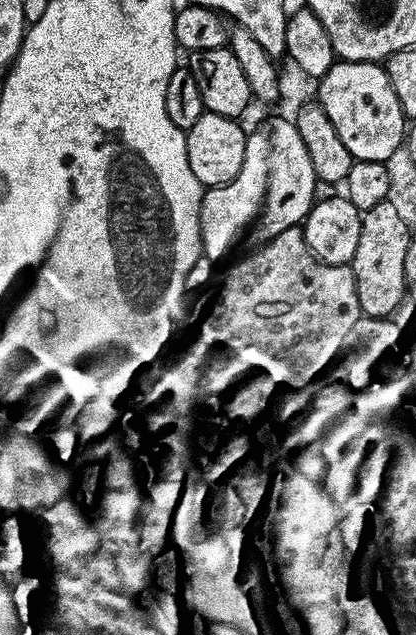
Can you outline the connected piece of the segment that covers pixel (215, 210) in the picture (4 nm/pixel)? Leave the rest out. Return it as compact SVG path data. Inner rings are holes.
M269 118L257 131L250 133L245 140L245 155L243 156L243 168L239 168L239 176L235 176L235 180L231 180L222 186L208 187L201 196L201 249L204 257L220 260L225 258L232 252L233 246L237 246L246 238L249 242L257 242L253 244L264 244L270 242L275 236L279 236L279 232L283 232L292 226L301 226L305 218L309 215L309 210L315 201L313 193L319 189L319 183L315 176L315 168L311 168L311 156L307 156L307 147L303 144L303 136L299 136L299 128L296 121L285 118Z

